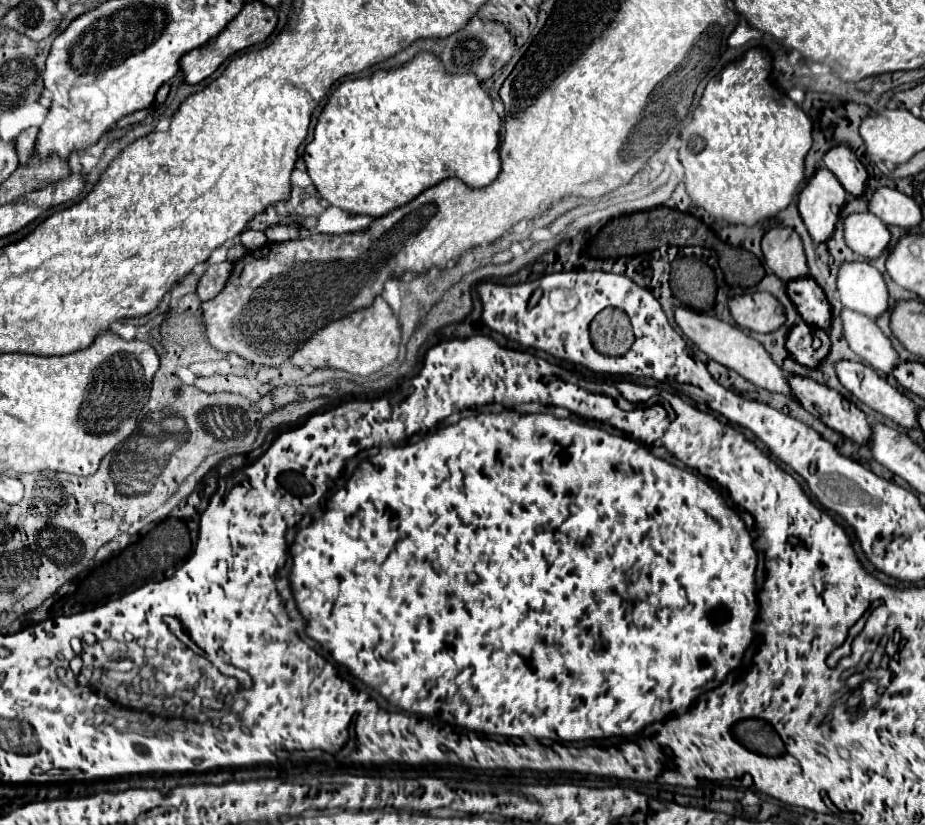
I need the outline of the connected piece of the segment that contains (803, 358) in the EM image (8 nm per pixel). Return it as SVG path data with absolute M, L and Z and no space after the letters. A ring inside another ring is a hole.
M807 322L793 326L787 336L787 350L791 358L805 368L819 368L819 364L825 360L825 354L829 354L829 344L829 334L809 326Z

